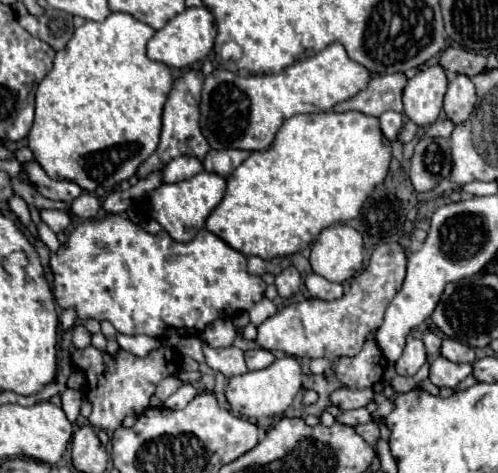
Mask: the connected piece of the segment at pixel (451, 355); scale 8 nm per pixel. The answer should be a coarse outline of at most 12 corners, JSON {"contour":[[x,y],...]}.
{"contour":[[445,339],[441,355],[453,363],[473,363],[475,351]]}

